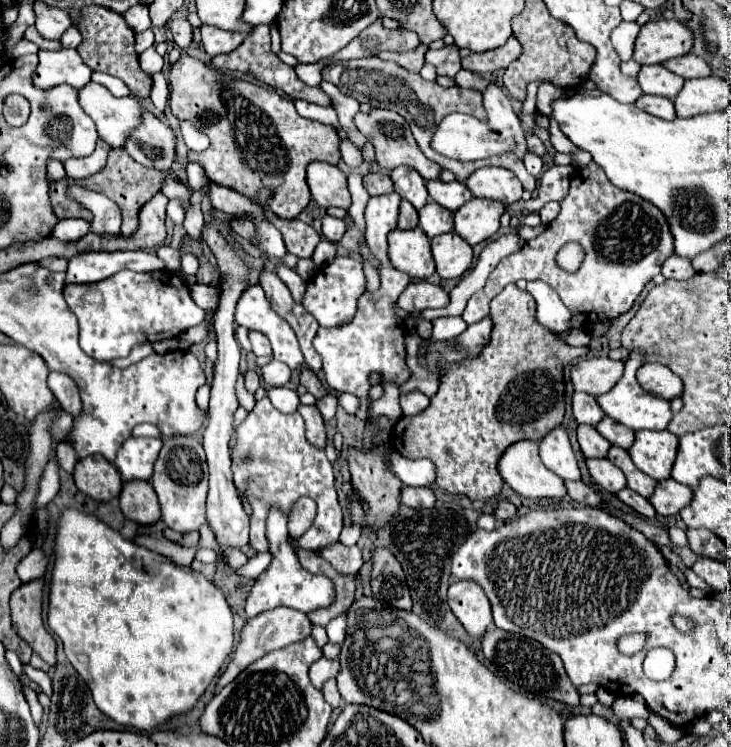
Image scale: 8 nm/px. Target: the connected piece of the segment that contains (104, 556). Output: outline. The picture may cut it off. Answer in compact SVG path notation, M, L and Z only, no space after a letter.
M73 507L63 509L59 515L53 553L55 553L55 563L53 563L51 585L49 585L47 623L49 623L51 631L63 641L65 655L71 661L71 665L75 667L75 671L85 679L85 683L89 683L91 695L93 695L93 701L97 703L97 707L121 725L147 729L147 731L157 727L159 723L163 723L171 715L189 711L197 703L201 693L207 689L207 685L213 681L213 677L217 675L223 661L227 659L227 655L233 649L233 615L231 615L231 607L225 601L225 595L211 581L207 581L201 573L197 573L189 567L179 567L173 561L169 561L167 557L153 553L145 547L137 547L133 541L123 539L121 533L111 529L107 523L99 521L93 515L81 513Z

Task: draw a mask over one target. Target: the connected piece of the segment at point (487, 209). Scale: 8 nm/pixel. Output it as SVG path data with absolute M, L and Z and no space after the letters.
M473 197L455 213L455 233L469 241L469 245L477 245L495 235L503 211L505 207L493 199Z

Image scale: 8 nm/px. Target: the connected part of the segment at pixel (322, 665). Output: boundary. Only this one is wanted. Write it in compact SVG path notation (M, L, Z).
M323 657L323 659L315 661L313 667L311 667L311 683L317 689L321 689L323 681L335 677L337 673L339 673L339 659L327 659L327 657Z

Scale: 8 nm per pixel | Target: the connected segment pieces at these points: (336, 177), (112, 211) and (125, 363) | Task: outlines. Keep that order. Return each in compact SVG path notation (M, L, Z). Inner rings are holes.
M315 161L307 165L307 185L311 189L311 197L321 207L343 207L349 209L351 195L347 191L345 173L325 161Z
M73 185L67 191L67 195L75 197L83 207L87 207L93 213L93 231L95 233L109 233L109 235L119 233L121 215L119 215L119 207L111 199L107 199L101 193L77 187L77 185Z
M145 343L145 345L137 345L137 347L133 347L133 351L131 351L129 357L119 359L119 361L115 361L113 365L115 365L115 367L129 367L129 365L135 365L135 363L139 363L141 359L153 355L153 353L155 353L155 351L153 351L153 347L151 347L149 343Z

